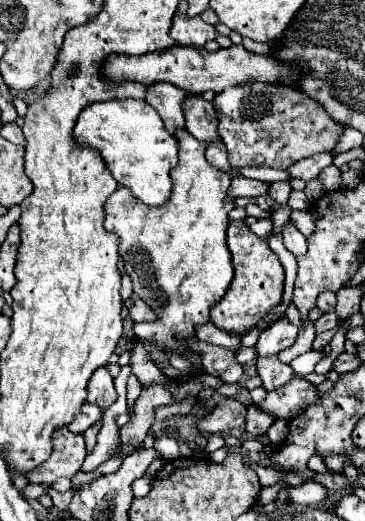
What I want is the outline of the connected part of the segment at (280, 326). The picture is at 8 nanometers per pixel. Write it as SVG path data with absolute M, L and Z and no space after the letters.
M281 317L267 331L261 333L261 337L255 345L259 357L267 357L269 353L279 353L279 351L291 347L297 333L299 333L299 329L287 317Z

